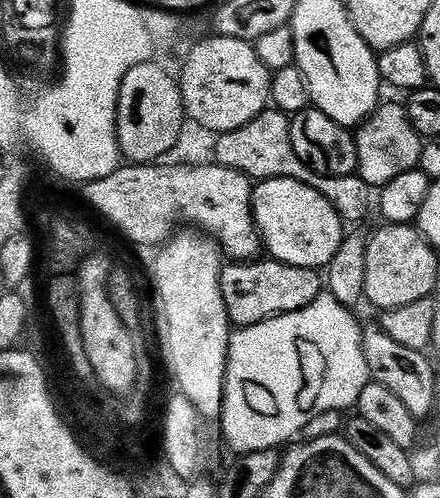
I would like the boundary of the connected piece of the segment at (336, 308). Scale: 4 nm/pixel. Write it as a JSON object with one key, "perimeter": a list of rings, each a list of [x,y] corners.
{"perimeter":[[[329,293],[317,295],[311,303],[304,305],[299,311],[273,315],[259,323],[253,323],[247,327],[240,327],[230,332],[230,344],[226,350],[226,376],[224,377],[224,393],[222,394],[222,431],[226,434],[226,443],[234,450],[234,453],[243,451],[255,451],[256,449],[268,449],[269,447],[281,448],[289,444],[295,438],[297,431],[302,431],[317,415],[325,411],[338,411],[341,407],[353,408],[360,397],[360,389],[370,379],[370,370],[364,361],[364,349],[362,348],[362,327],[354,320],[355,312],[351,308],[341,304],[336,297]]]}

